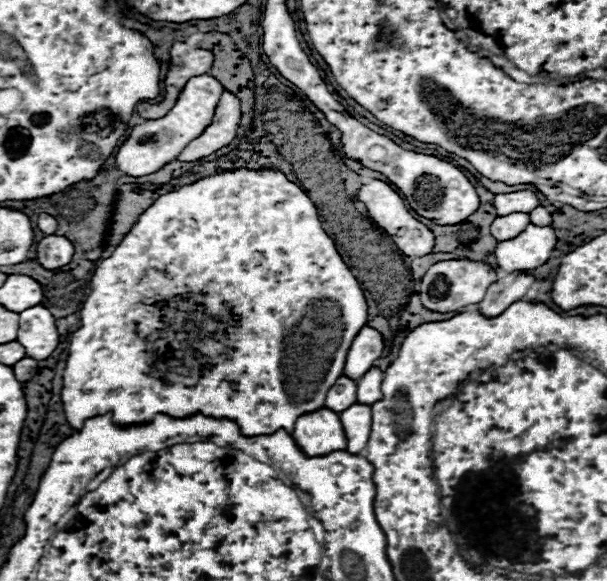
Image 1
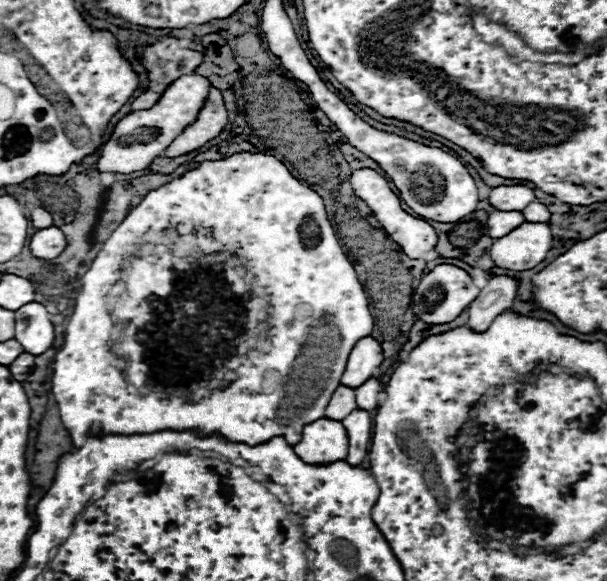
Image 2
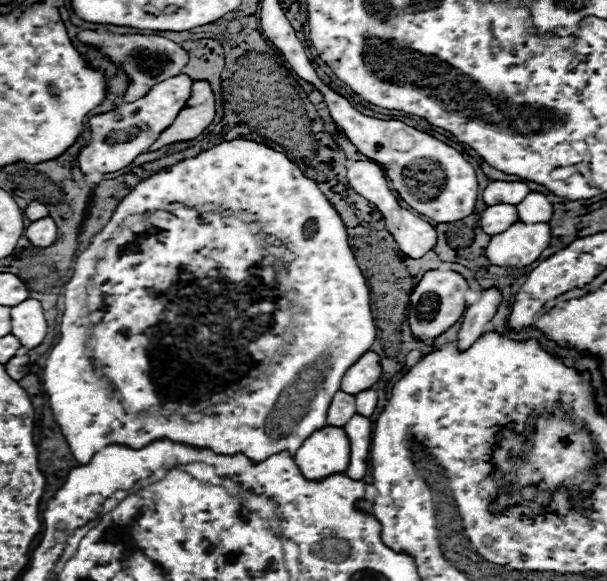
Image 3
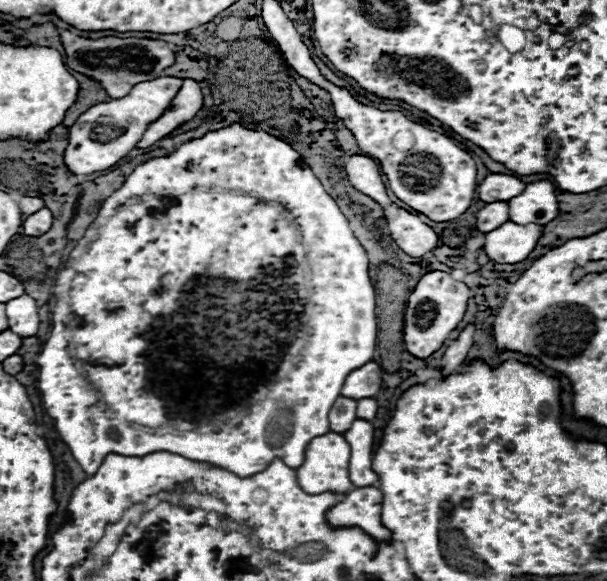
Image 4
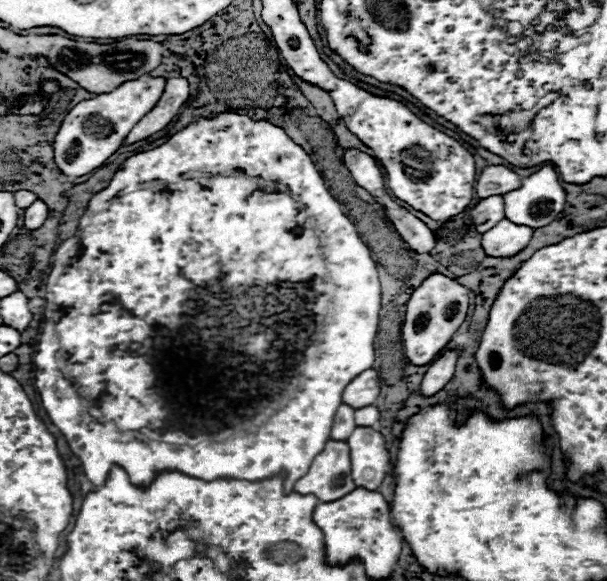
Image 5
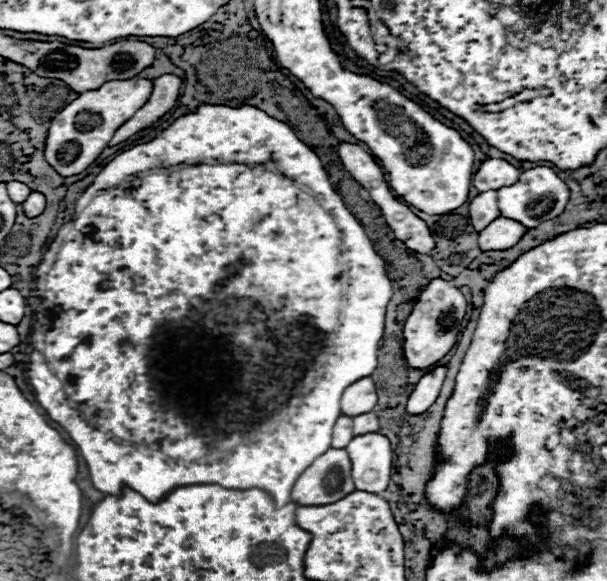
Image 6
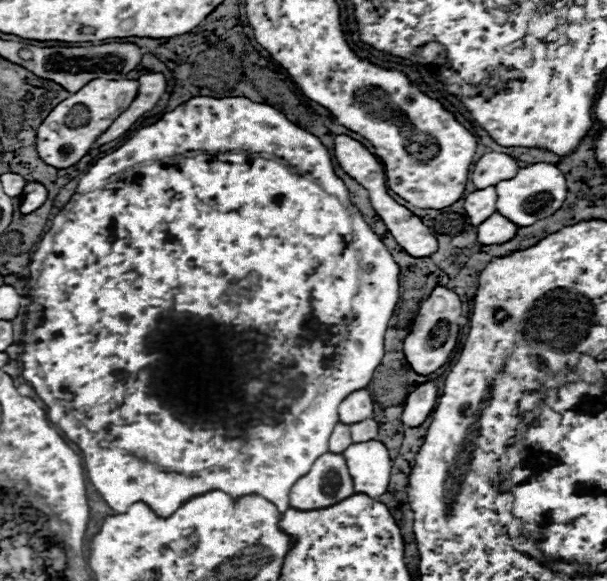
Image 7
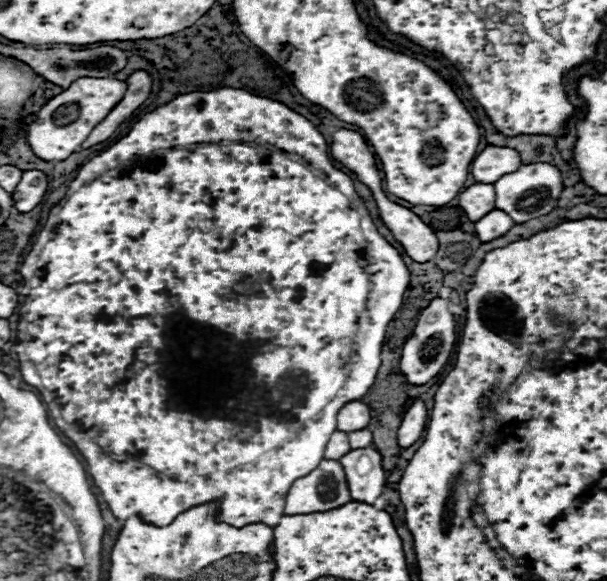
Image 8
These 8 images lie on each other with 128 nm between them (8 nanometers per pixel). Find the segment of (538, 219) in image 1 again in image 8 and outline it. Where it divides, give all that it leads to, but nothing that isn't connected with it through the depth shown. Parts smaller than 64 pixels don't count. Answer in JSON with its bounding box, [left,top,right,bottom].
[494,162,564,224]

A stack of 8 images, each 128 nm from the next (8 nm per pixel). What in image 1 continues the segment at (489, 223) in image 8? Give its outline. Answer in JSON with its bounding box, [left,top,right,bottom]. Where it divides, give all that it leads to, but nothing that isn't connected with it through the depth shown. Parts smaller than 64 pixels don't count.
[494,224,558,272]

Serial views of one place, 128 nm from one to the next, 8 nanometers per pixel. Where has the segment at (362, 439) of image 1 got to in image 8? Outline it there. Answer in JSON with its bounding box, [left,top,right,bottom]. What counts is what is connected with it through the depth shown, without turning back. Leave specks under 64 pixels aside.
[340,448,384,504]

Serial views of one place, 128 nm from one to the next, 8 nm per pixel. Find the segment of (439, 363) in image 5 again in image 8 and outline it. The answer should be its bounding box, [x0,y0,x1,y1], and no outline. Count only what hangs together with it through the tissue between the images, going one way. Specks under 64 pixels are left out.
[398,398,426,450]

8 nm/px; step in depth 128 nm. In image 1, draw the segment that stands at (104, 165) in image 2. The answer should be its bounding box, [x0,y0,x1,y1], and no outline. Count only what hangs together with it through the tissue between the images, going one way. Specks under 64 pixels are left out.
[114,74,224,176]

